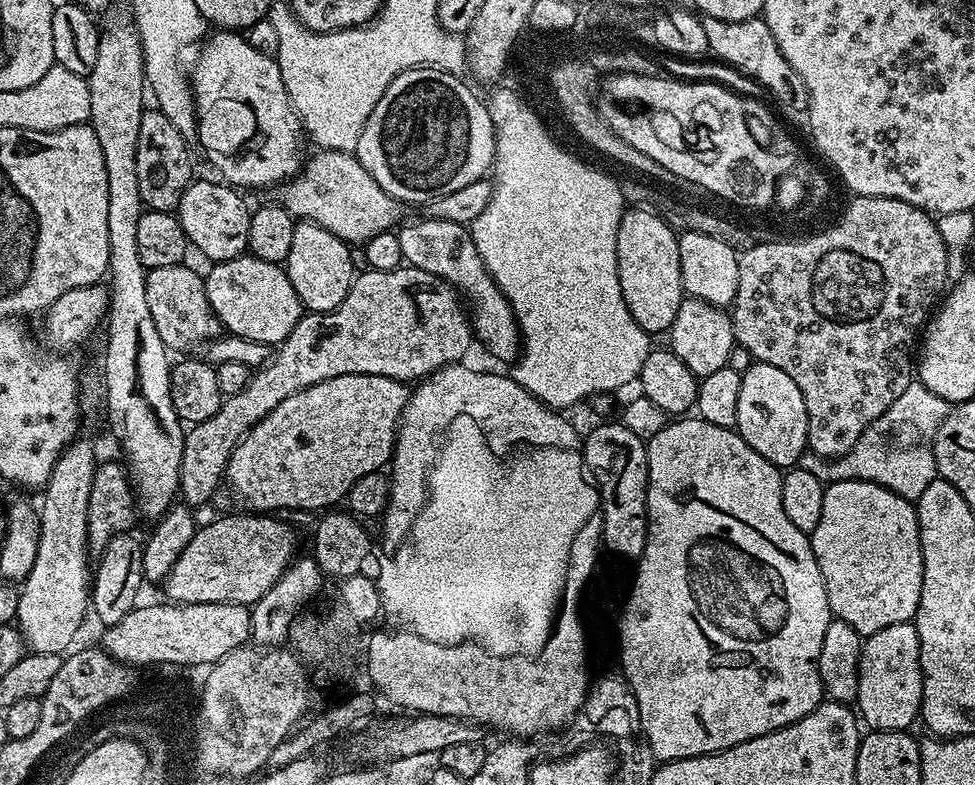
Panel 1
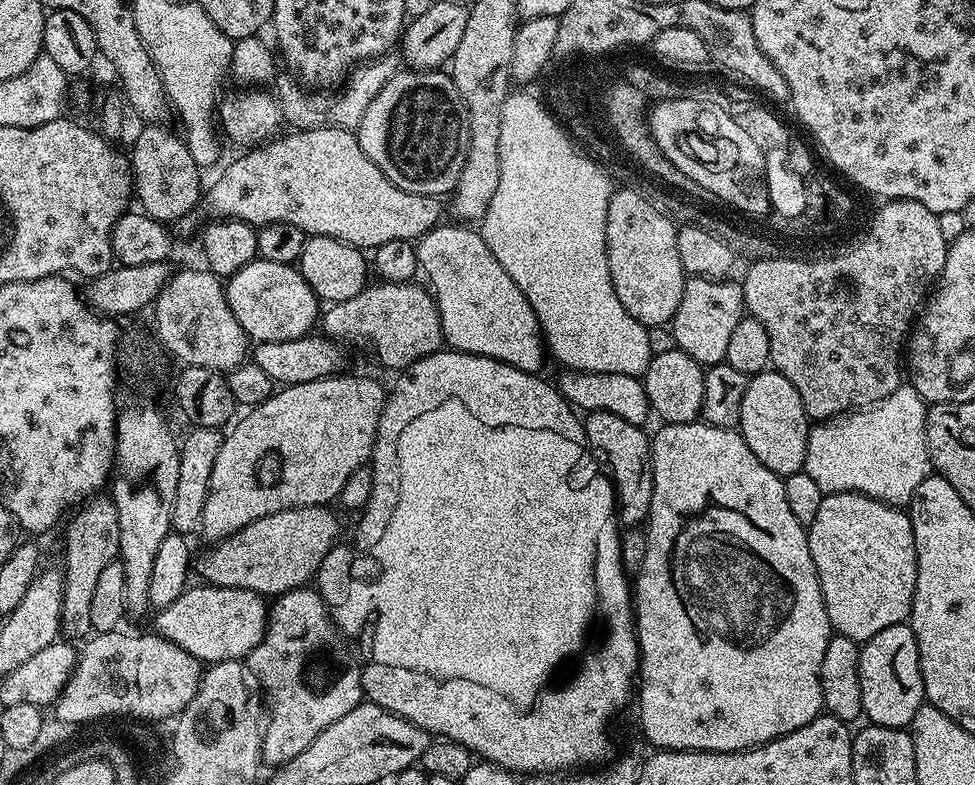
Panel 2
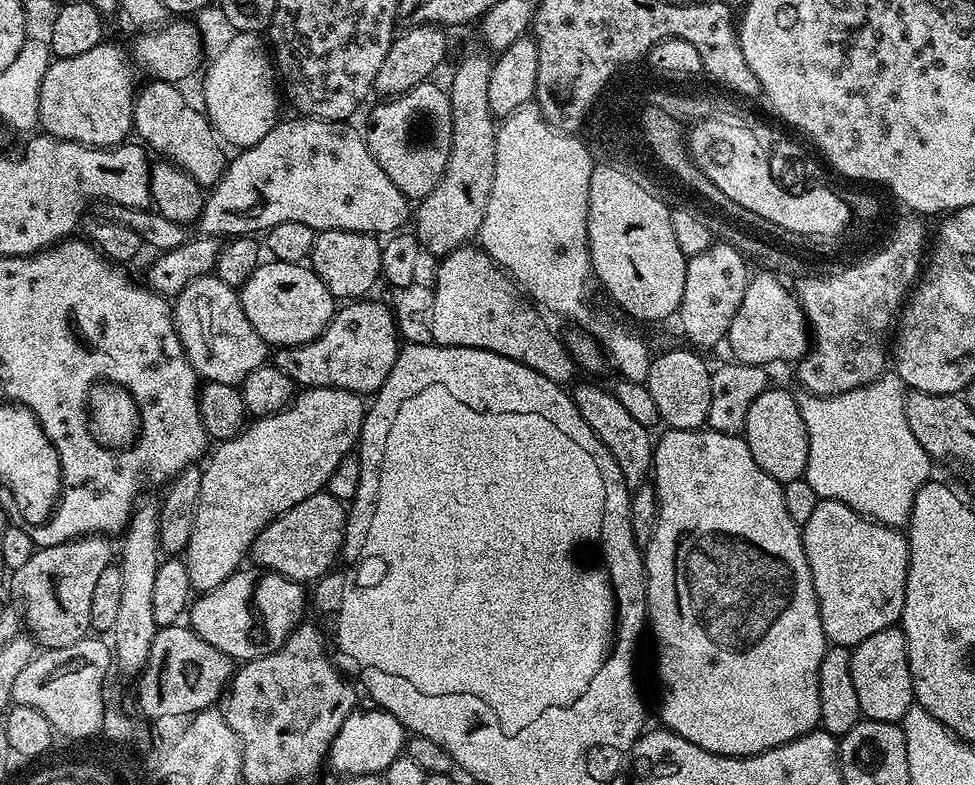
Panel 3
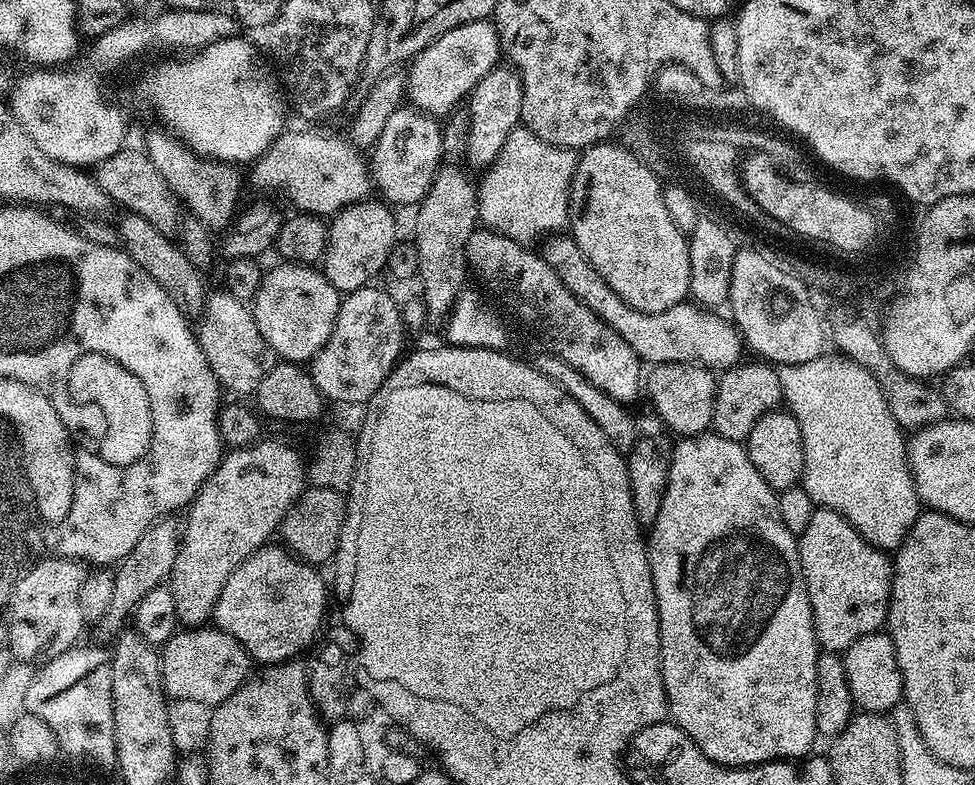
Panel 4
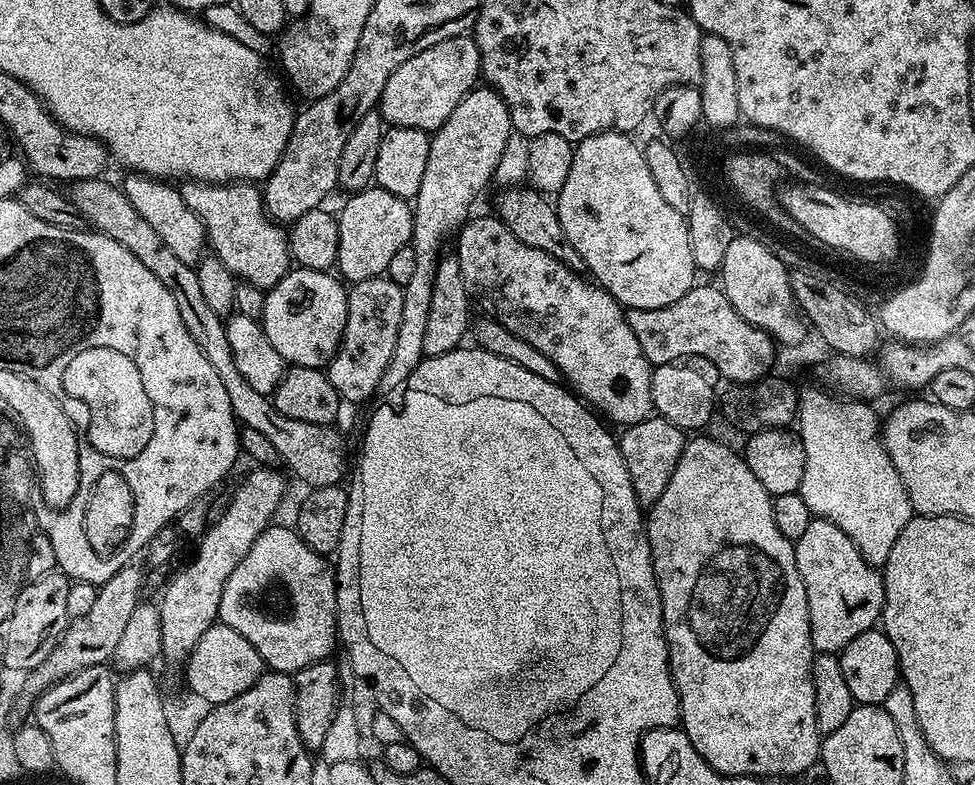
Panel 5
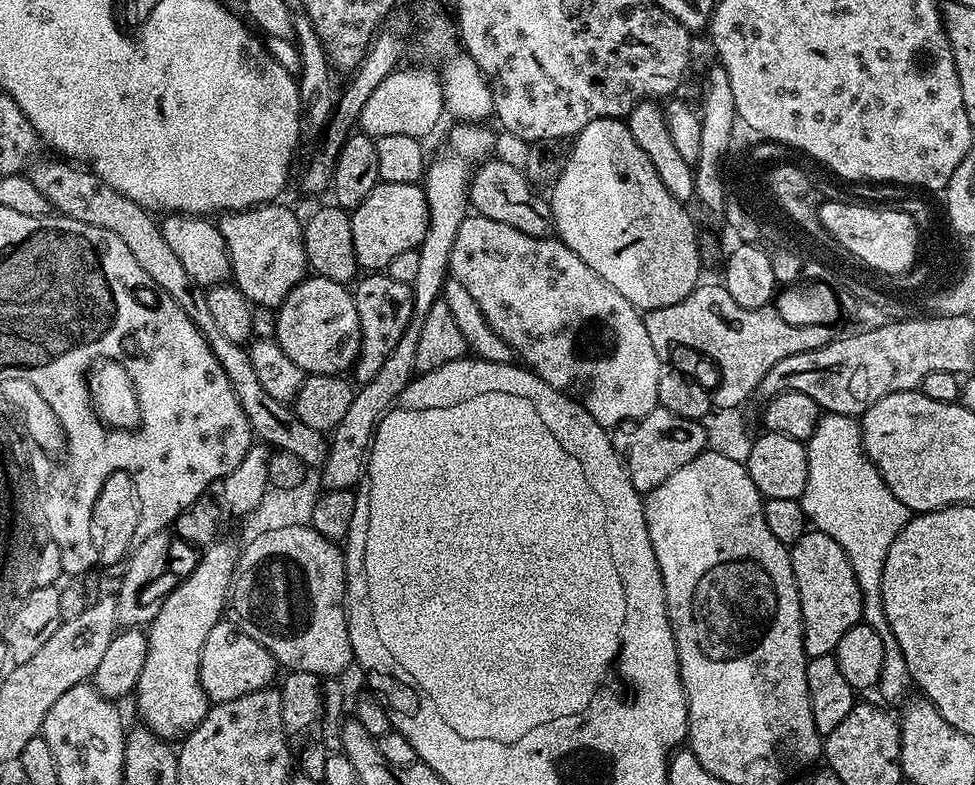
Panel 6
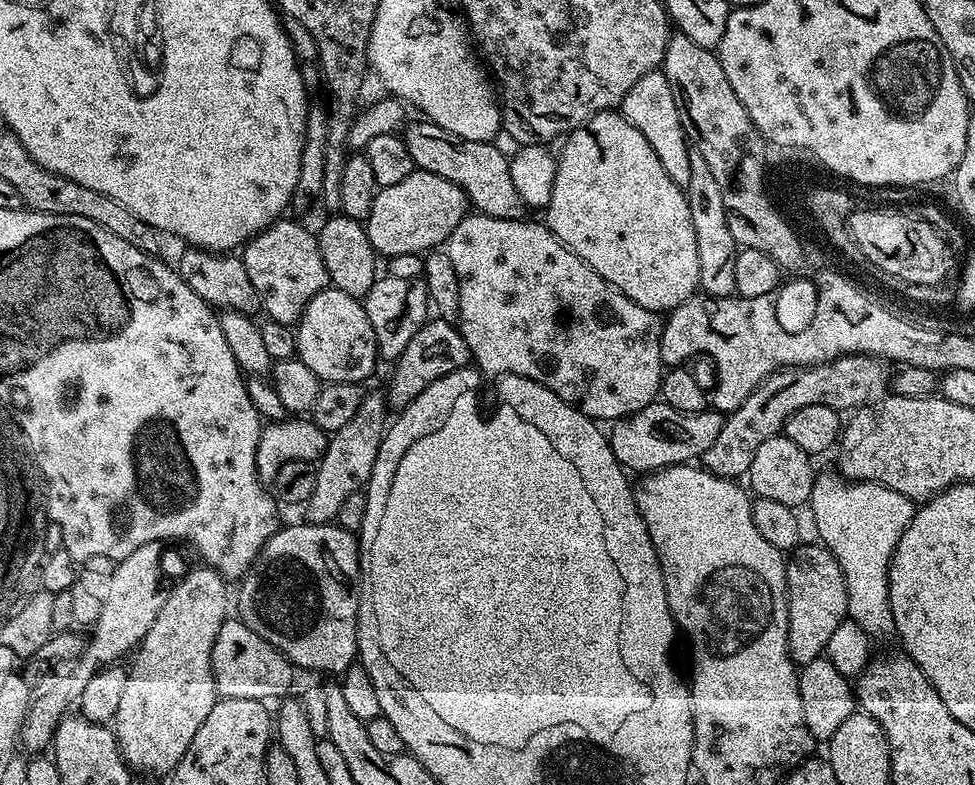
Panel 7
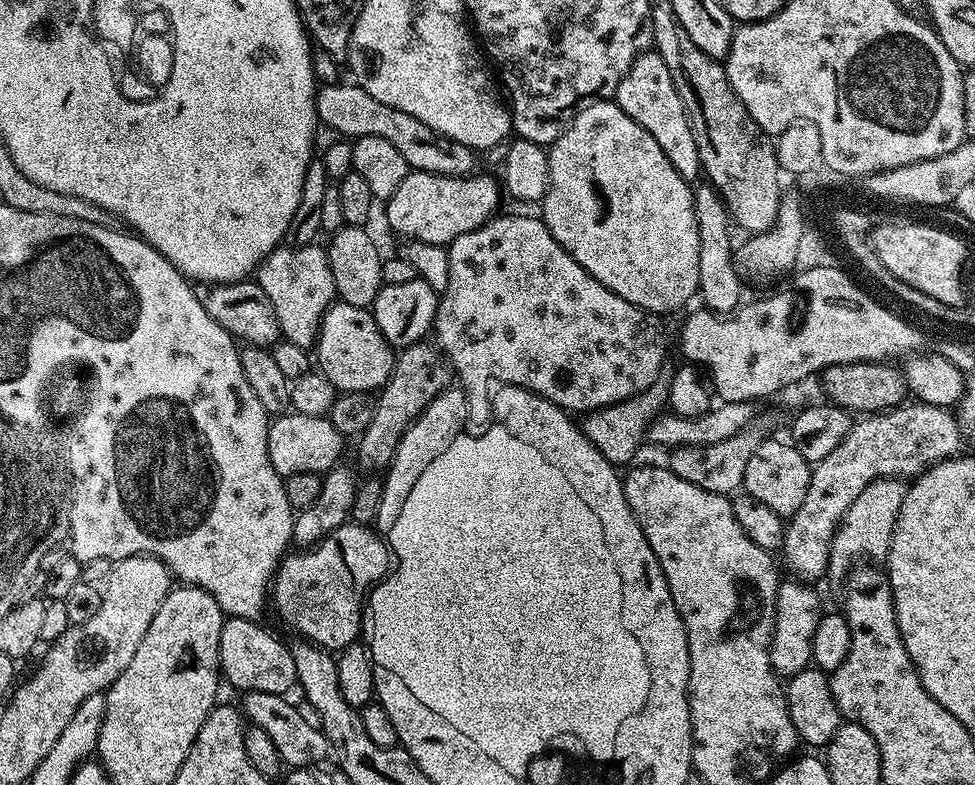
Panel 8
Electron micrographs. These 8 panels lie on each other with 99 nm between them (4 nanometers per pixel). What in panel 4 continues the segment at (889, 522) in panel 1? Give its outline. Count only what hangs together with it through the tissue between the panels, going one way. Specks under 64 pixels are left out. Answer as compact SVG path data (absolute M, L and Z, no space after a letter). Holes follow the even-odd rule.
M817 507L816 513L810 518L810 526L798 538L800 545L800 561L802 574L806 582L806 590L812 607L816 643L825 652L843 654L847 652L858 638L871 632L881 631L888 618L888 603L892 601L893 561L889 553L882 548L876 548L842 518L833 508Z

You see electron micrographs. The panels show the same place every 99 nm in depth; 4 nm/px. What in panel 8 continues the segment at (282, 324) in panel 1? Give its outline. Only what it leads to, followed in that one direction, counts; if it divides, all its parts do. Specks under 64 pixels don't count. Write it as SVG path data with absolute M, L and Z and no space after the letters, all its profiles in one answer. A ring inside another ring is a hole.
M333 303L320 323L320 335L314 345L314 360L318 370L337 390L342 392L371 392L384 387L390 378L396 356L391 344L386 342L382 330L367 308Z

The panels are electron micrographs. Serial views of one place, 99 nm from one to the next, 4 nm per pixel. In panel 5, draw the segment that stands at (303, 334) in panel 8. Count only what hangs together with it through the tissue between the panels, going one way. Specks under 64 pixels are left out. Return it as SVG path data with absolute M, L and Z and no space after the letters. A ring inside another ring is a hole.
M185 179L179 185L179 189L182 198L186 198L186 206L190 206L190 210L194 210L200 215L200 220L204 224L204 234L211 251L243 283L253 284L267 290L274 287L290 271L293 258L288 246L288 232L264 211L264 198L261 189L255 183L210 184Z

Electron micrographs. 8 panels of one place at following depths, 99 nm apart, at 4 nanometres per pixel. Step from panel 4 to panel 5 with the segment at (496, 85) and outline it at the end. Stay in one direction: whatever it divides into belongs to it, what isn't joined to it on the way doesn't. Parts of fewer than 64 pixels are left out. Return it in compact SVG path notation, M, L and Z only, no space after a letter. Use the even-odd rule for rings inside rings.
M476 86L466 93L454 112L446 118L439 129L430 136L430 158L426 158L426 170L422 174L422 186L418 186L418 194L412 204L412 238L410 246L414 250L414 258L418 258L418 267L410 282L403 285L402 323L398 325L398 339L394 345L394 354L390 354L390 363L386 366L386 374L382 374L380 392L395 393L408 383L410 374L424 361L422 341L426 335L426 325L430 318L430 294L434 294L434 274L436 263L445 251L444 239L448 235L459 233L473 211L472 203L484 192L484 187L493 183L498 166L498 158L502 158L502 150L506 150L506 142L514 135L510 110L506 102L492 88Z

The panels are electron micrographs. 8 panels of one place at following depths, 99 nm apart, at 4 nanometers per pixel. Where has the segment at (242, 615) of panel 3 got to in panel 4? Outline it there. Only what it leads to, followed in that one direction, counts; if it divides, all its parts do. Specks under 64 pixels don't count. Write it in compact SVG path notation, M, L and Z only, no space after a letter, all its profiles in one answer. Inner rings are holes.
M272 547L259 548L257 552L250 554L250 558L246 558L246 562L242 562L242 566L238 566L238 570L234 570L234 574L230 574L230 582L222 586L222 594L218 598L215 610L212 611L215 627L236 638L246 649L249 657L255 663L257 660L257 665L260 666L282 664L285 660L299 657L300 651L303 653L311 649L317 639L315 636L320 632L324 611L328 608L328 592L330 596L330 588L325 577L323 580L313 565L293 556L287 547Z

